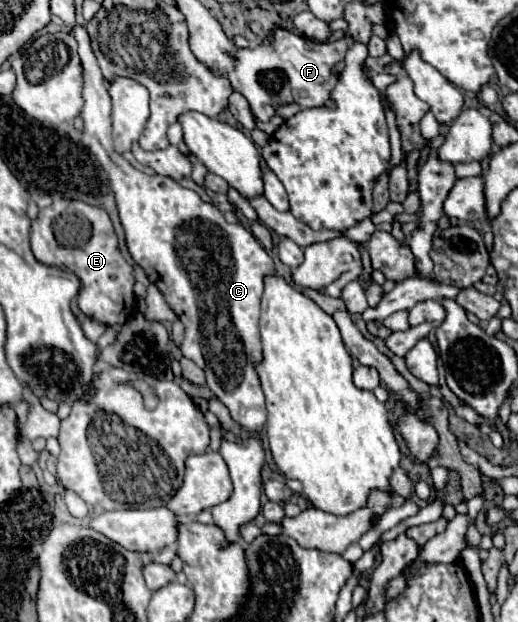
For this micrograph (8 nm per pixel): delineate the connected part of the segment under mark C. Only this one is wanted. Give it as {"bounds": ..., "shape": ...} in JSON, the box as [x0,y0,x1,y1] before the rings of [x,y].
{"bounds":[72,23,276,433],"shape":[[[74,23],[72,35],[78,41],[78,55],[82,61],[82,97],[84,97],[84,129],[82,129],[82,143],[84,147],[96,155],[100,165],[106,169],[112,191],[116,195],[120,223],[126,235],[126,247],[132,259],[146,271],[148,279],[160,289],[166,303],[172,311],[180,317],[186,327],[184,341],[180,345],[182,355],[192,359],[198,367],[206,373],[206,385],[210,391],[228,407],[232,419],[250,433],[262,431],[268,411],[264,403],[264,391],[260,387],[260,379],[256,375],[256,365],[262,361],[262,347],[260,347],[260,299],[264,291],[264,277],[276,273],[274,259],[264,251],[264,247],[256,241],[252,233],[248,233],[240,223],[230,225],[224,215],[208,201],[202,201],[196,191],[190,191],[178,185],[170,177],[162,175],[146,175],[134,169],[122,155],[118,155],[112,147],[112,119],[110,119],[110,95],[106,89],[106,81],[100,73],[98,61],[90,47],[90,37],[86,27]]]}

